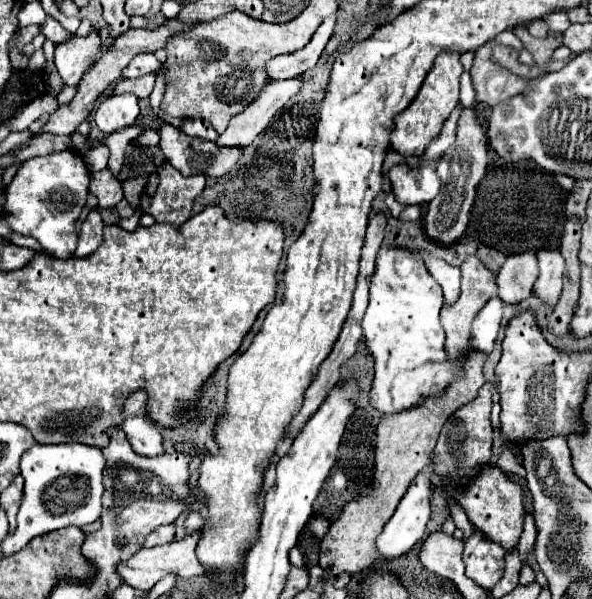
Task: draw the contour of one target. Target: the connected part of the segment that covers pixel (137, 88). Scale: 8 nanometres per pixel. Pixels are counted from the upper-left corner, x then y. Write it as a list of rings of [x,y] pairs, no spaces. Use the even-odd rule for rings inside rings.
[[[146,74],[142,78],[120,79],[114,86],[113,94],[120,95],[123,93],[132,93],[138,98],[148,98],[154,88],[154,74]]]

